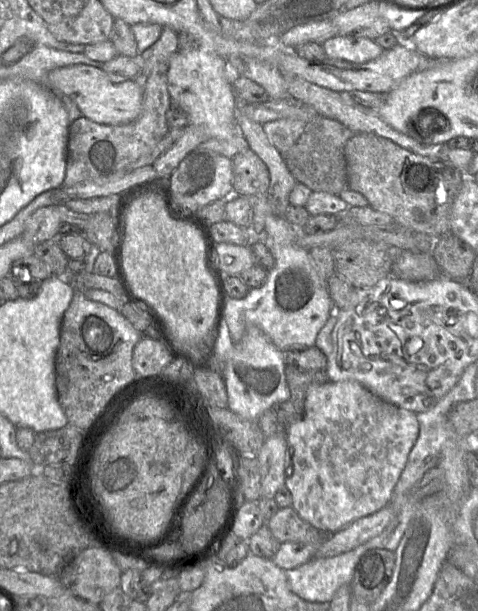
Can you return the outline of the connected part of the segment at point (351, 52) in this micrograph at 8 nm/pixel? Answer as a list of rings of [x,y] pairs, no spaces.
[[[337,34],[322,44],[327,57],[362,64],[378,58],[384,49],[375,40]]]

